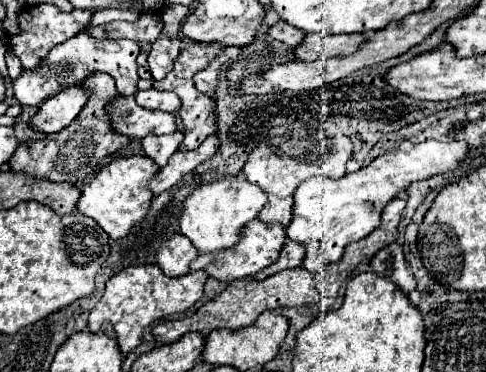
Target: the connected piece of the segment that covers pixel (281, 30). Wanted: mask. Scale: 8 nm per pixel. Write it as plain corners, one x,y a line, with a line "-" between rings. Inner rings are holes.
279,21
277,25
273,25
273,27
269,29
269,35
271,35
273,39
277,39
277,41
287,43
289,47
301,45
301,43
303,43
303,39
305,39
305,31
295,29
295,27
287,25
285,21

